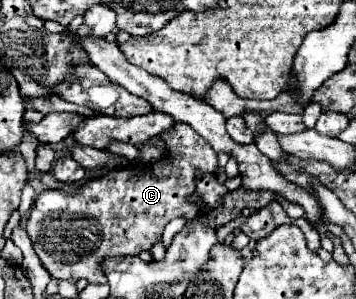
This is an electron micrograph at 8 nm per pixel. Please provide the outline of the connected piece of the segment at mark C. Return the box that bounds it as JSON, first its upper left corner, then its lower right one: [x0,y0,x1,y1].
[27,122,217,282]

